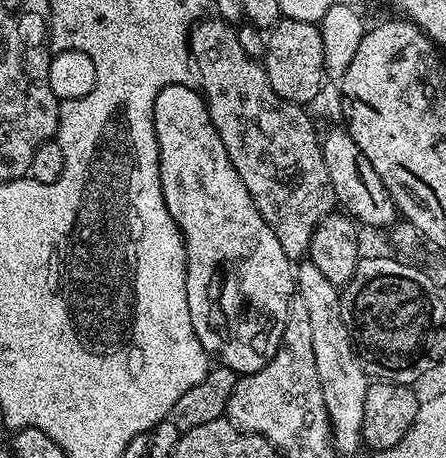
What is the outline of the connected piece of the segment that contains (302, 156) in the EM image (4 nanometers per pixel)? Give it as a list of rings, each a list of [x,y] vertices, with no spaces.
[[[204,17],[191,28],[189,42],[197,83],[199,79],[198,86],[203,98],[207,100],[211,124],[225,145],[225,153],[233,169],[237,169],[241,181],[245,181],[245,189],[249,189],[261,217],[265,217],[277,241],[281,241],[281,249],[285,249],[292,261],[299,261],[310,252],[316,225],[337,207],[329,169],[325,169],[321,139],[318,134],[315,136],[315,127],[310,117],[303,112],[306,110],[298,103],[285,101],[276,93],[267,76],[267,68],[258,58],[250,59],[247,56],[235,31],[238,30],[232,24],[218,17]]]

